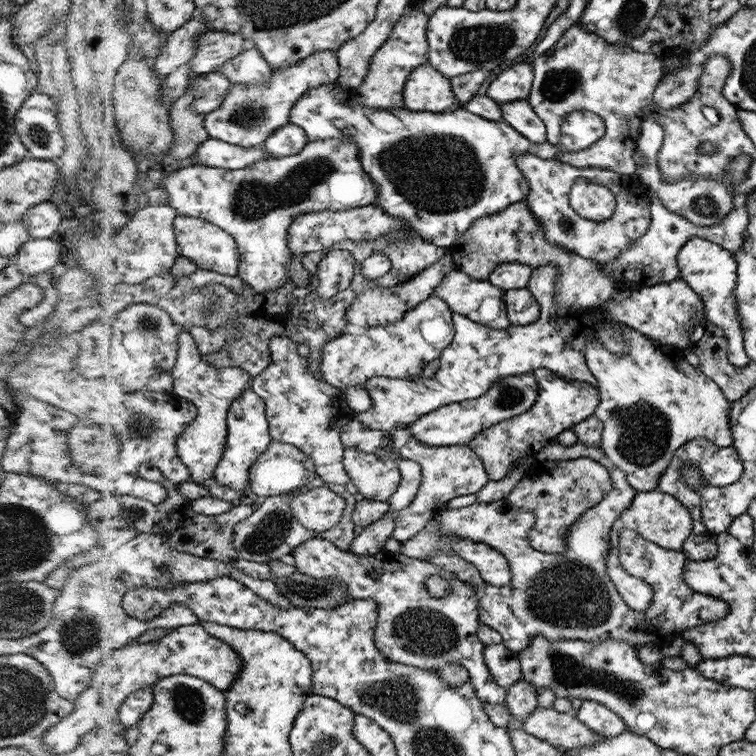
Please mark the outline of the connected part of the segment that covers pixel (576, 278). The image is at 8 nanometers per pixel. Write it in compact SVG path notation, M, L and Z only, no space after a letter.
M526 202L510 205L498 213L476 219L447 248L455 269L466 273L474 280L487 280L499 265L519 263L529 265L532 270L550 266L556 271L556 304L558 306L578 306L593 308L610 300L616 291L616 279L598 271L597 264L578 256L576 253L564 252L546 239L544 227L538 223L537 216L531 212Z

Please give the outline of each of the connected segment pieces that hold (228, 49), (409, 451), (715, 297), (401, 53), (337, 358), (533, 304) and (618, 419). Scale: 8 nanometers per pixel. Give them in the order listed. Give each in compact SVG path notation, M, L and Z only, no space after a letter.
M208 31L198 39L198 53L194 58L194 75L216 72L224 63L235 59L246 49L252 49L255 43L244 34L232 32Z
M396 427L389 431L392 444L402 457L415 460L421 465L421 484L420 490L414 497L414 500L400 512L396 522L396 530L393 531L393 537L396 540L412 539L412 536L418 535L434 516L446 510L446 504L458 496L474 494L485 487L489 482L489 475L486 472L484 462L468 445L454 446L434 446L420 444L420 441L410 433L408 427Z
M692 237L688 239L677 256L677 266L679 267L679 279L686 282L696 294L698 294L706 307L706 320L712 325L718 325L724 331L724 335L729 340L729 360L736 365L746 365L750 363L748 354L744 351L745 333L742 332L742 324L736 314L736 296L739 262L727 249L710 242L702 237Z
M405 9L384 45L370 57L370 68L360 86L353 91L352 101L376 110L405 110L404 84L414 68L428 62L429 16L420 9Z
M432 294L416 307L406 311L402 319L366 328L364 334L344 334L332 340L324 350L322 371L324 378L334 388L346 391L346 388L364 386L374 376L394 378L414 378L421 376L424 366L431 360L440 358L442 352L453 342L456 329L453 325L453 311L445 300Z
M528 288L506 291L505 303L509 320L514 325L532 324L540 316L540 305Z
M616 322L615 326L621 327L627 353L616 353L604 347L600 333L590 336L584 348L585 362L595 376L598 391L601 392L601 404L598 404L594 414L603 424L600 448L606 454L606 461L625 473L634 490L638 493L650 492L660 486L661 476L672 462L677 448L684 447L690 440L706 438L712 444L732 447L734 437L730 429L730 418L733 408L725 393L718 388L717 381L685 360L685 349L663 343L662 340L623 323Z

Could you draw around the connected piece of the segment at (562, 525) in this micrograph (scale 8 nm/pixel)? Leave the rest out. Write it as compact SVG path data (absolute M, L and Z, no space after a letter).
M578 457L572 460L534 462L506 499L508 504L534 513L536 521L534 530L530 531L530 544L542 552L559 555L566 551L566 533L570 527L582 514L610 495L613 488L613 475L606 461Z

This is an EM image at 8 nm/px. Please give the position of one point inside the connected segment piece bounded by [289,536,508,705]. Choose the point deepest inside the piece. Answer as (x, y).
(414, 628)

